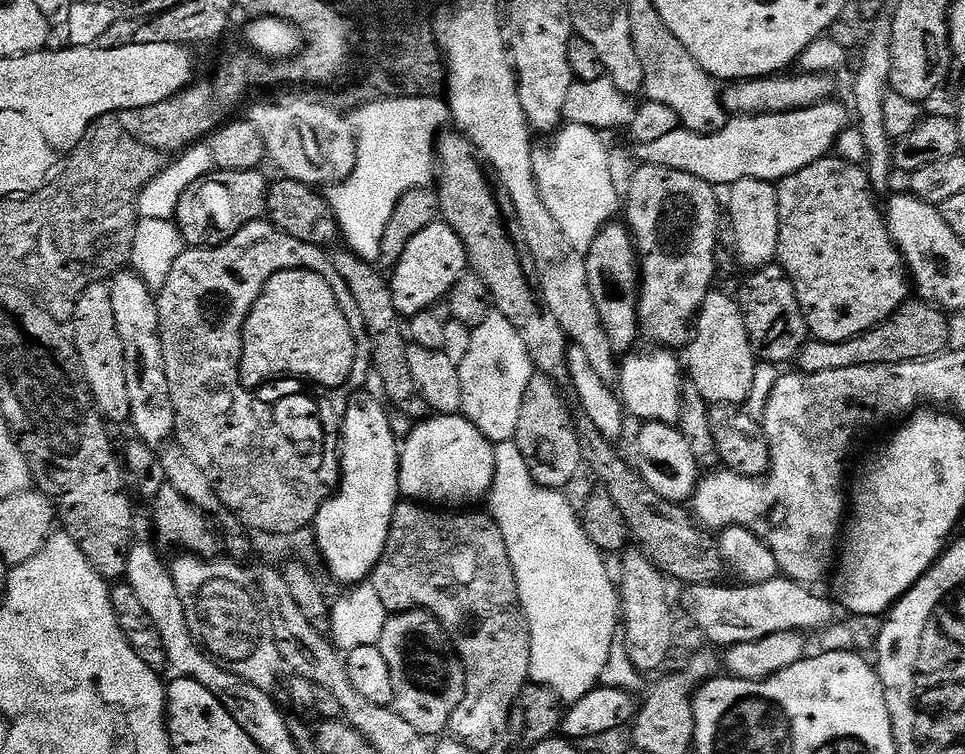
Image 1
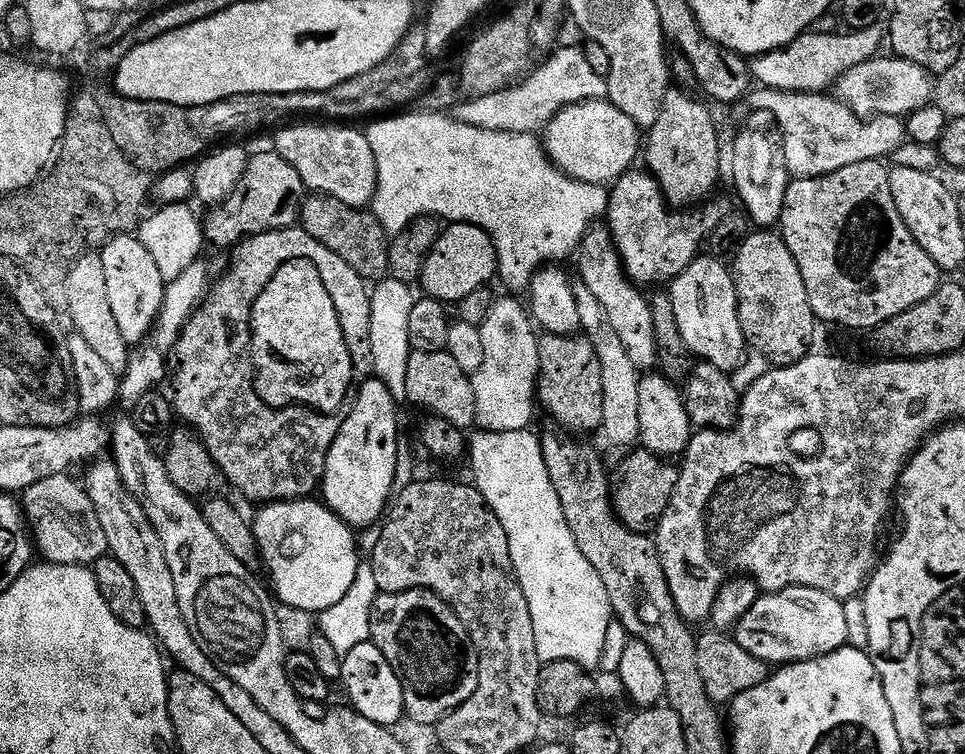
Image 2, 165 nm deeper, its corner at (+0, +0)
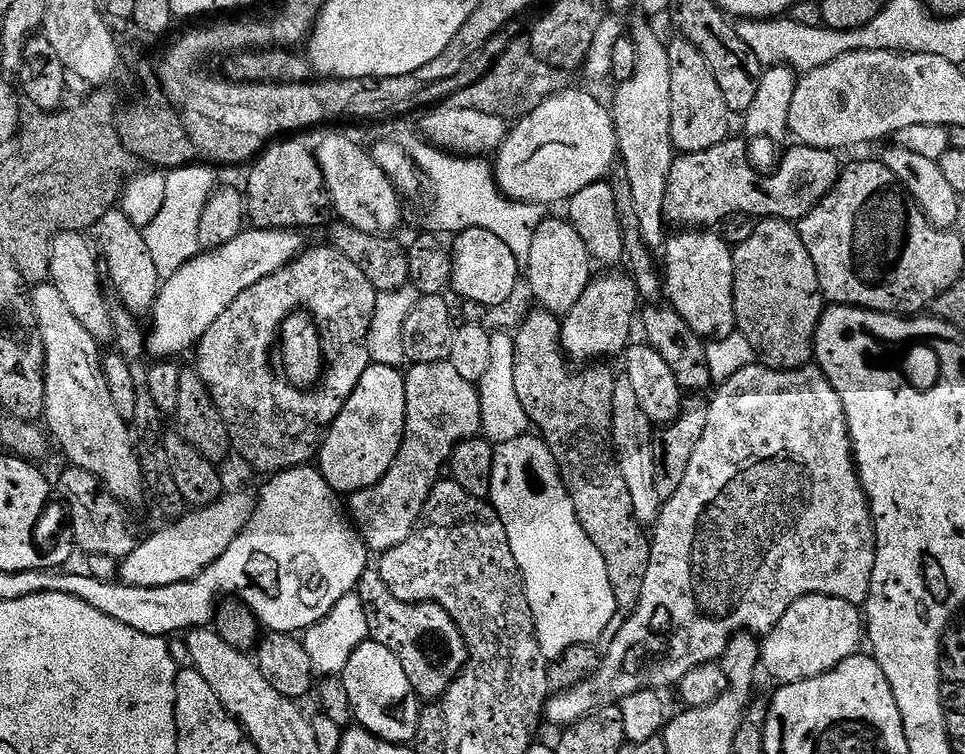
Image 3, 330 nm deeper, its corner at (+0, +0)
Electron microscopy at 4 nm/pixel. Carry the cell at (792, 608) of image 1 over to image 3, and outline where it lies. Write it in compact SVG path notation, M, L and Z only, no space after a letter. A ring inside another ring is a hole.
M803 596L788 607L778 626L763 637L762 668L780 684L809 680L857 655L861 651L860 640L862 644L865 636L866 624L857 605L833 596Z

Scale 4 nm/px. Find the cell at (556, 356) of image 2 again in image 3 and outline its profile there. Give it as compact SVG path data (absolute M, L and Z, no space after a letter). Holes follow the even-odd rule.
M620 270L605 271L608 272L605 276L600 276L600 274L593 275L592 280L582 294L582 298L578 300L578 306L574 306L574 310L570 310L568 315L563 317L560 326L560 342L565 353L573 361L596 362L601 358L608 358L604 356L623 357L633 343L632 324L634 328L638 320L638 307L636 308L636 304L639 305L641 303L640 294L636 289L633 277L627 271L616 271Z

